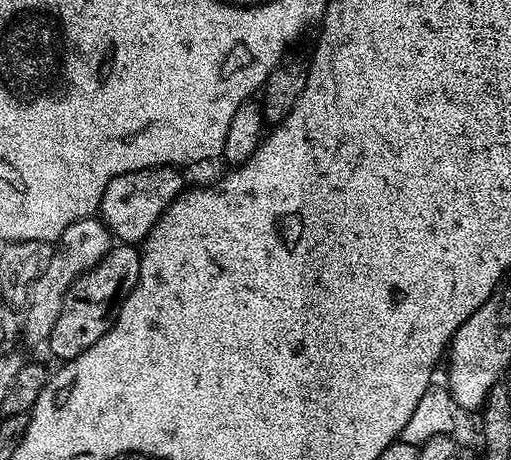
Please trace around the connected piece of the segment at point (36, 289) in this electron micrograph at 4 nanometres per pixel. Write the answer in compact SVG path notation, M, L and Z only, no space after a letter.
M98 218L73 222L73 226L69 226L65 230L65 234L59 236L53 248L54 252L49 258L49 266L27 289L28 296L23 312L24 323L22 326L25 342L27 340L31 344L39 344L46 343L50 339L53 326L57 322L57 314L61 314L63 299L71 283L93 266L97 266L97 262L104 260L112 247L112 234Z

